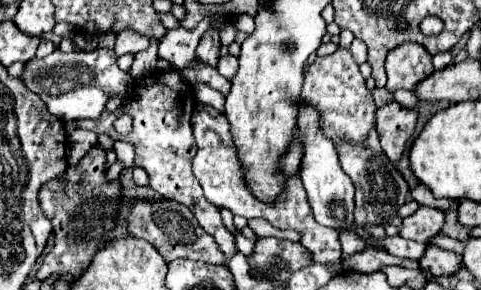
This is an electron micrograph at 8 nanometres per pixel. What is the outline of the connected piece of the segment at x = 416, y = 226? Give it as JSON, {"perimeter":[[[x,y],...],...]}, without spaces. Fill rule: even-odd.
{"perimeter":[[[420,206],[412,216],[402,220],[402,228],[398,234],[402,238],[428,244],[428,240],[436,236],[442,230],[442,226],[444,226],[444,214],[440,210]]]}

